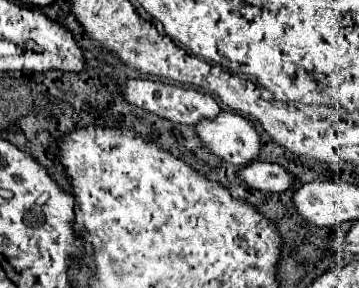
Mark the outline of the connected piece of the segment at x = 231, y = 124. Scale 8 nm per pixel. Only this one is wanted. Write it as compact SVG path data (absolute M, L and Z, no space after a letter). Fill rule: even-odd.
M222 111L212 121L200 121L194 129L212 153L234 165L252 163L262 147L256 127L232 111Z

